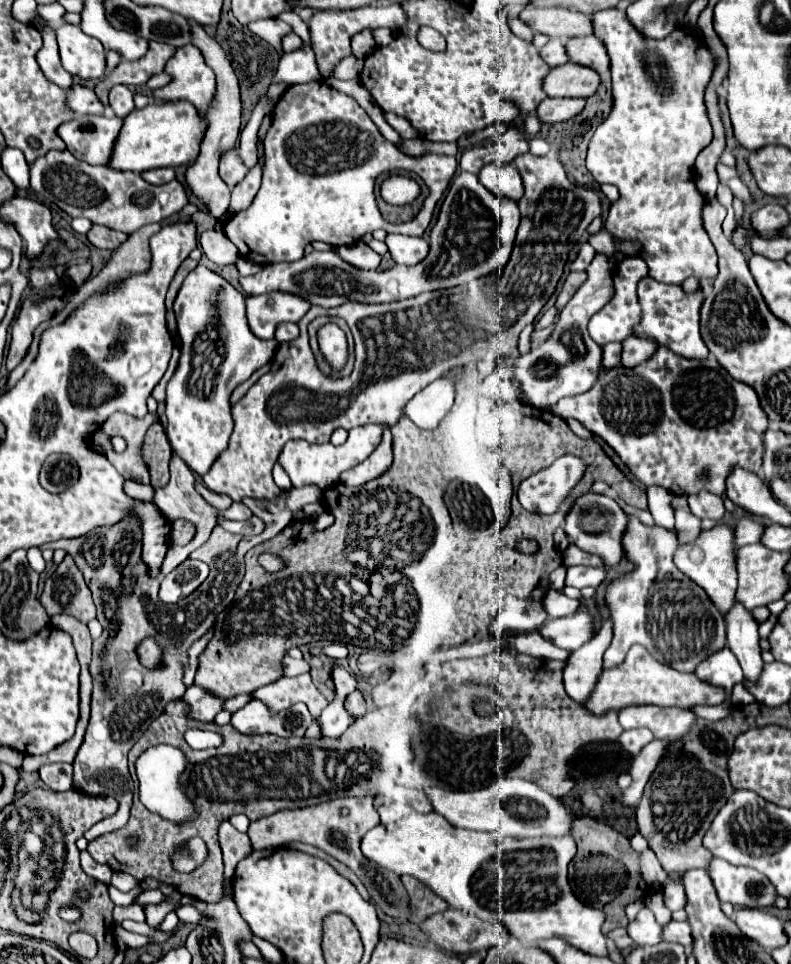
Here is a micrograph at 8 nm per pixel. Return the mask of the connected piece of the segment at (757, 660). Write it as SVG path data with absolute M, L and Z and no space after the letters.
M739 604L725 614L725 622L727 622L727 648L737 656L745 678L755 680L763 668L757 622L753 620L751 612L747 612Z

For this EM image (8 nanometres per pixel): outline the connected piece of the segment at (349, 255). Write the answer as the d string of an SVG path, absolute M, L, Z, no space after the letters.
M361 242L357 246L343 246L343 248L339 248L339 256L345 262L349 262L351 266L361 268L361 270L377 270L379 262L381 262L381 256L375 254L365 242Z

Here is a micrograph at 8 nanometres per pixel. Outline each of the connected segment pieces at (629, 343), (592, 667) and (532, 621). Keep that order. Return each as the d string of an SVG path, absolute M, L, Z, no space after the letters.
M627 338L621 342L623 352L621 352L621 366L625 368L633 368L637 364L641 364L643 360L647 360L647 356L651 356L651 352L655 352L657 344L653 340L645 340L645 338Z
M607 618L595 638L585 642L581 648L569 654L565 668L563 668L563 684L567 694L583 702L587 698L587 692L591 692L591 686L595 684L599 672L603 670L601 656L607 650L611 642L611 620Z
M515 596L505 598L505 606L489 626L489 636L499 636L505 632L529 632L539 630L547 622L547 612L543 610L543 602L533 600L517 600Z

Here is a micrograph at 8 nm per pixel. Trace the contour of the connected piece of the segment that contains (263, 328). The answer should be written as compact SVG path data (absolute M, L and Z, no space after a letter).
M289 292L247 298L247 322L259 340L271 340L279 322L299 322L311 304Z

